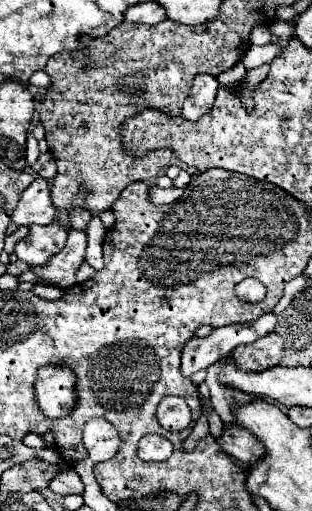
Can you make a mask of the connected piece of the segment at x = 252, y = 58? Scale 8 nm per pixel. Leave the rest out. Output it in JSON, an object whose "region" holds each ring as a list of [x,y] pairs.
{"region":[[[275,42],[267,44],[267,46],[251,46],[245,52],[245,56],[241,58],[241,62],[243,62],[245,70],[253,70],[253,68],[259,68],[261,64],[271,64],[271,60],[275,56],[279,56],[279,52],[281,52],[281,48]]]}

